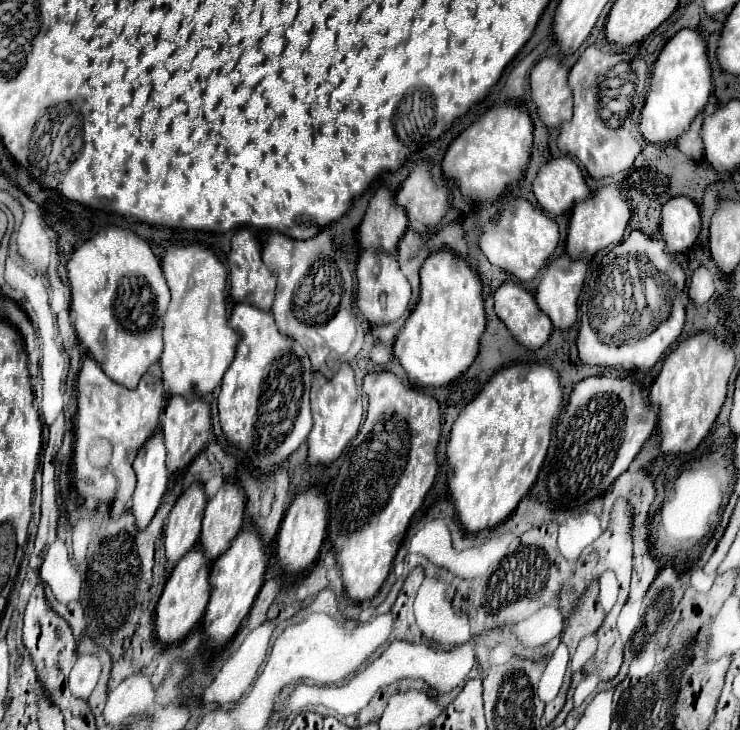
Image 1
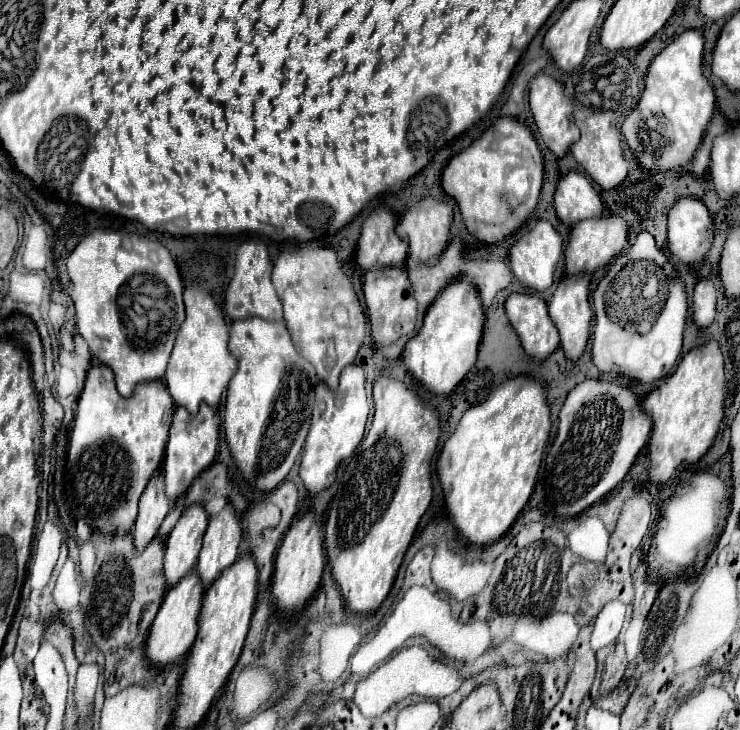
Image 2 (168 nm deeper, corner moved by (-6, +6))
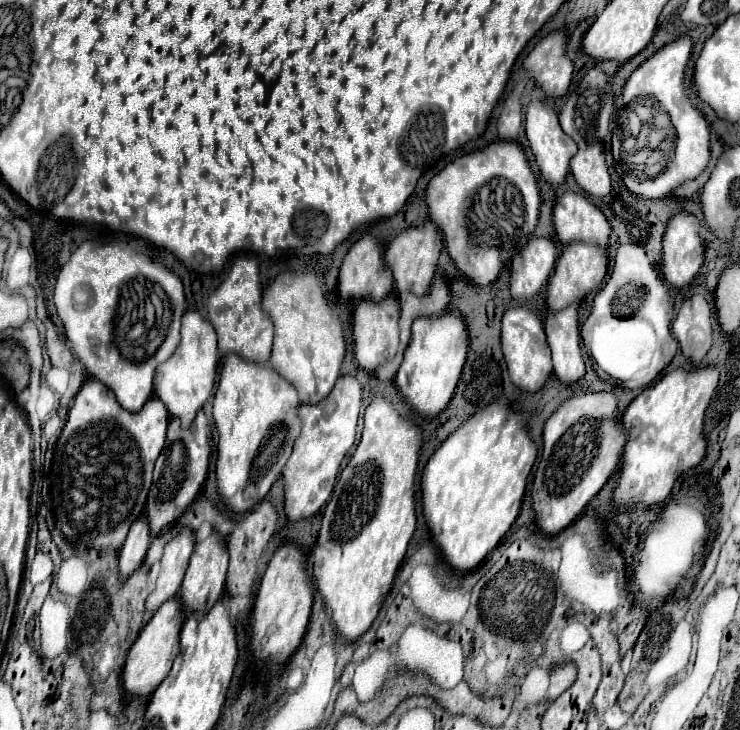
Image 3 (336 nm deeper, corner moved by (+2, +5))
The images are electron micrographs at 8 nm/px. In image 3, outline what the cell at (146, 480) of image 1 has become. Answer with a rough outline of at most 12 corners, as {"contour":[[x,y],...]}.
{"contour":[[144,519],[132,531],[118,553],[118,571],[128,579],[142,565],[150,547]]}

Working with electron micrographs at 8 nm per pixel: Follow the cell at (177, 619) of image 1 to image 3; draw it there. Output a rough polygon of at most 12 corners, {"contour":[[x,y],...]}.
{"contour":[[166,601],[126,655],[122,689],[148,697],[178,655],[184,611]]}

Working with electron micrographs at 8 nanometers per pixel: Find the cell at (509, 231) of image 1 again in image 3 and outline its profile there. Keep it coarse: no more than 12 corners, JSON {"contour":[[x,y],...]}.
{"contour":[[532,239],[510,265],[510,293],[532,299],[550,279],[558,249]]}

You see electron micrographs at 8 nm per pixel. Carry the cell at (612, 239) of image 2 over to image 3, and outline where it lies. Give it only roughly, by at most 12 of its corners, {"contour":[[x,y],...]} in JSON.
{"contour":[[564,247],[546,291],[558,313],[600,287],[606,249]]}

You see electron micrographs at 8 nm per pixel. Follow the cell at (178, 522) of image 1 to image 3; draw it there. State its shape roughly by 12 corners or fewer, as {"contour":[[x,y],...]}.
{"contour":[[190,529],[164,549],[156,589],[146,599],[154,613],[176,597],[194,551]]}

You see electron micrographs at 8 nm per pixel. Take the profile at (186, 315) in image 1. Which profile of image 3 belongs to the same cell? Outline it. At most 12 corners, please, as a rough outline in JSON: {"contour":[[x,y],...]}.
{"contour":[[186,311],[154,395],[188,429],[216,383],[212,325]]}

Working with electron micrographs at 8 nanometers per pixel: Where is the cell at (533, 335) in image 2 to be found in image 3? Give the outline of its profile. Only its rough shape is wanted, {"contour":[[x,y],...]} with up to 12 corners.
{"contour":[[526,307],[502,317],[512,383],[536,393],[552,375],[544,325]]}

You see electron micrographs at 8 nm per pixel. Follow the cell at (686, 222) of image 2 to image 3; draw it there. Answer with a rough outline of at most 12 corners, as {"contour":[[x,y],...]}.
{"contour":[[696,217],[668,223],[662,275],[682,289],[704,263]]}

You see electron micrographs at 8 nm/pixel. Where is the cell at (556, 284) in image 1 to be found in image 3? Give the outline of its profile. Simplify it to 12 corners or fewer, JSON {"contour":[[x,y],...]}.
{"contour":[[578,305],[546,315],[554,375],[578,383],[586,365],[580,351]]}

